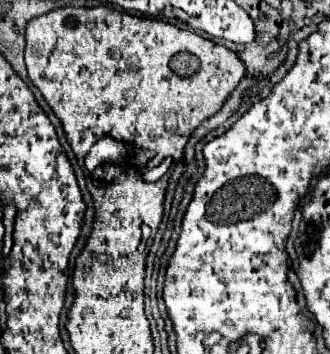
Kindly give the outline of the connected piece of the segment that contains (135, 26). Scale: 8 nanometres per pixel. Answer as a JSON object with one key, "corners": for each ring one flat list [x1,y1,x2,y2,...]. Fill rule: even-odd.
{"corners":[[109,6,51,10,51,14,41,14,27,22,25,34,29,78,63,122,67,142,77,160,85,158,91,146,109,132,115,132,121,140,155,152,157,164,165,156,181,162,195,128,217,114,247,76,243,60,233,50,213,44,191,30,131,16],[69,16,77,20,75,28,65,26],[179,52,191,52,201,60,201,68,193,78,179,78,169,68,171,58],[167,118,175,122,173,128,167,128],[131,130,143,130,145,134,133,136]]}

